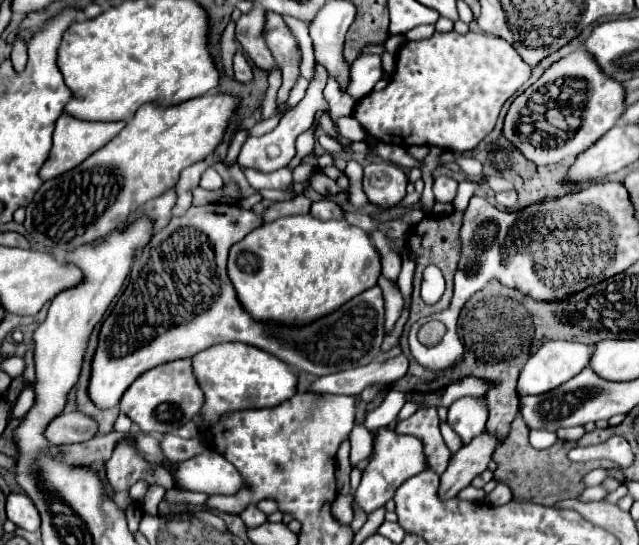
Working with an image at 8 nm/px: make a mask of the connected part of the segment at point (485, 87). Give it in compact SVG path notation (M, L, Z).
M434 33L430 39L406 41L396 55L396 71L382 91L370 91L356 101L354 117L370 137L392 145L428 145L448 151L472 151L496 125L504 101L520 89L530 77L530 67L522 61L516 49L500 39L484 33Z

